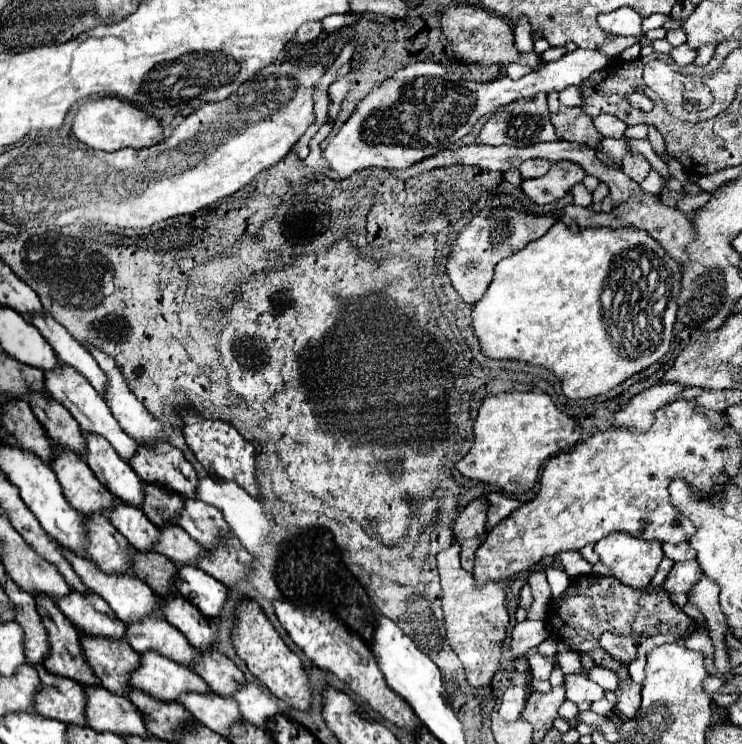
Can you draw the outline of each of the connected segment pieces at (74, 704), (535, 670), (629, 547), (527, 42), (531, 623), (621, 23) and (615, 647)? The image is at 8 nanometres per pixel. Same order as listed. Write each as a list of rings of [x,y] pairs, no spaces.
[[[36,666],[42,676],[42,690],[36,696],[34,710],[40,716],[60,720],[64,724],[86,726],[86,692],[74,680],[54,676],[44,666]]]
[[[530,650],[528,652],[528,664],[530,664],[530,672],[532,672],[534,678],[538,678],[538,680],[548,680],[550,678],[552,662],[544,654],[540,654],[536,650]]]
[[[612,532],[610,536],[604,536],[602,540],[596,542],[594,550],[598,552],[600,562],[604,562],[612,570],[612,576],[632,588],[646,588],[650,584],[650,578],[656,574],[660,560],[664,558],[662,542],[642,540],[642,538],[630,536],[626,532]]]
[[[518,20],[518,24],[514,26],[514,46],[520,54],[524,52],[532,52],[532,30],[530,24],[526,20]]]
[[[524,620],[516,622],[512,630],[512,652],[514,658],[520,658],[530,648],[536,648],[548,636],[548,628],[544,620]]]
[[[620,8],[610,14],[598,16],[598,24],[616,36],[642,36],[642,16],[632,8]]]
[[[604,632],[599,638],[599,643],[616,660],[630,664],[636,660],[636,648],[640,640],[642,640],[642,634],[616,636],[610,632]]]

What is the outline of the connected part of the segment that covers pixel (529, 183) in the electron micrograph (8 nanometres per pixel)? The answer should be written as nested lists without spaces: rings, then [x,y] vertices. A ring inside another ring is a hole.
[[[554,162],[546,176],[524,180],[522,190],[532,202],[544,206],[562,198],[574,184],[582,182],[584,176],[584,170],[574,162]]]

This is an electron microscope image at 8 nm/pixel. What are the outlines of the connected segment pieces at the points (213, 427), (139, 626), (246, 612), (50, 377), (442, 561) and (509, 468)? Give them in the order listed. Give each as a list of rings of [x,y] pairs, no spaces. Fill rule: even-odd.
[[[182,412],[184,418],[184,436],[188,446],[194,450],[196,460],[214,476],[216,480],[236,482],[242,486],[250,496],[260,498],[260,486],[256,482],[256,450],[250,442],[246,442],[230,424],[222,420],[206,420],[196,416],[194,412]]]
[[[150,618],[142,622],[134,622],[126,626],[128,644],[138,652],[158,652],[190,670],[194,670],[196,664],[196,650],[190,646],[190,642],[166,620],[162,618]]]
[[[244,600],[240,612],[234,618],[236,626],[232,632],[232,640],[236,646],[238,656],[246,662],[248,670],[264,684],[268,686],[268,690],[284,700],[290,708],[296,708],[300,712],[308,712],[310,710],[310,680],[308,680],[308,672],[304,670],[302,660],[282,642],[282,638],[278,636],[278,632],[272,628],[272,624],[268,622],[268,618],[264,616],[264,612],[260,610],[258,604]]]
[[[64,364],[60,370],[46,372],[44,376],[46,376],[46,390],[50,392],[50,396],[54,400],[58,400],[74,416],[74,420],[80,424],[82,432],[106,438],[114,446],[114,450],[118,452],[118,456],[124,462],[128,462],[128,460],[134,458],[134,454],[138,452],[138,442],[134,442],[130,436],[126,436],[126,432],[120,428],[118,420],[114,420],[114,416],[112,416],[106,400],[88,384],[88,380],[80,372],[76,372],[74,368],[70,368],[70,366]]]
[[[454,542],[450,548],[438,552],[438,572],[442,586],[442,608],[446,622],[446,636],[452,650],[464,664],[466,678],[472,686],[488,686],[496,670],[500,668],[502,642],[506,638],[508,610],[506,594],[498,582],[486,582],[482,588],[476,586],[472,574],[460,566],[460,544]]]
[[[528,390],[488,396],[476,416],[474,444],[456,468],[466,478],[522,494],[534,486],[540,466],[554,454],[572,450],[580,436],[582,426],[572,416],[560,412],[546,392]]]

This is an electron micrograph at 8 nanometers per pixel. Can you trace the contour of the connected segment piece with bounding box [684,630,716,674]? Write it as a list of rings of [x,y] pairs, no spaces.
[[[698,630],[694,634],[690,634],[688,638],[684,638],[684,644],[692,650],[700,650],[704,656],[706,656],[706,668],[710,674],[716,674],[716,668],[710,664],[712,662],[712,654],[714,654],[714,648],[712,648],[712,642],[706,634],[706,630]]]

